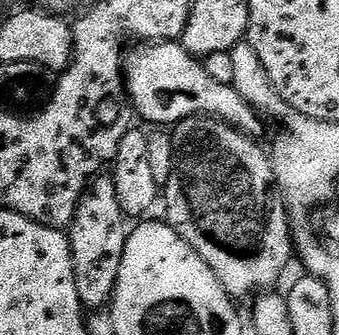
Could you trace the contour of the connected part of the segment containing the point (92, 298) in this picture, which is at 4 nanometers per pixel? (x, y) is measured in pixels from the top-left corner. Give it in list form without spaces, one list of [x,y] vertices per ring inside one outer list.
[[[112,175],[98,176],[90,184],[89,191],[81,196],[75,218],[67,229],[75,270],[75,290],[79,290],[79,298],[86,309],[99,310],[112,301],[119,278],[119,262],[123,262],[127,235],[125,223],[127,217],[119,206]]]

